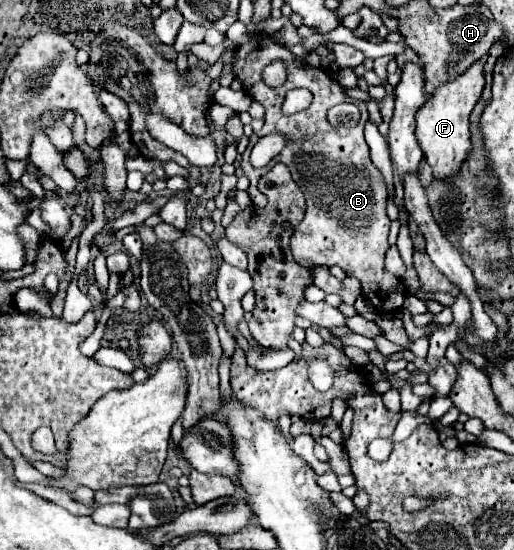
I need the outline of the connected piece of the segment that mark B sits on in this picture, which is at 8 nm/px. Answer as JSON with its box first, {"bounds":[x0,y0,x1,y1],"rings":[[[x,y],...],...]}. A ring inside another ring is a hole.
{"bounds":[233,34,407,314],"rings":[[[253,34],[251,44],[239,46],[235,52],[233,62],[233,74],[241,80],[243,88],[251,94],[253,100],[261,102],[265,106],[265,126],[261,130],[261,136],[267,136],[271,132],[285,132],[289,136],[289,144],[283,148],[283,152],[273,158],[273,162],[265,168],[253,168],[249,162],[251,148],[255,144],[249,144],[243,152],[241,168],[245,176],[251,180],[249,196],[251,202],[257,208],[263,208],[267,204],[267,198],[257,190],[257,180],[277,162],[285,164],[291,170],[291,176],[295,184],[305,194],[307,200],[307,214],[305,220],[297,226],[295,236],[291,238],[291,252],[295,260],[301,266],[311,264],[325,264],[325,266],[341,266],[347,276],[353,276],[363,286],[363,296],[375,306],[379,314],[391,314],[401,310],[407,288],[401,282],[401,278],[387,274],[383,268],[385,252],[389,248],[387,236],[391,220],[387,216],[387,184],[383,180],[383,174],[373,166],[369,158],[369,146],[363,136],[363,126],[369,118],[365,102],[359,102],[361,110],[361,122],[355,128],[333,128],[327,122],[327,110],[335,104],[353,102],[349,96],[345,96],[337,82],[331,80],[331,76],[325,70],[309,68],[309,66],[297,66],[295,56],[285,48],[273,42],[271,36],[265,34]],[[275,60],[283,60],[287,64],[287,80],[279,88],[269,88],[263,82],[263,68]],[[291,88],[307,88],[313,94],[313,102],[307,110],[285,116],[281,112],[281,104],[285,100],[285,92]]]}

